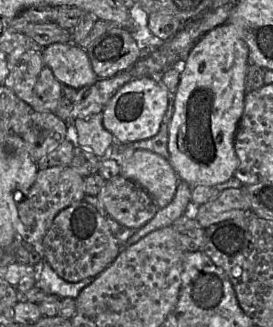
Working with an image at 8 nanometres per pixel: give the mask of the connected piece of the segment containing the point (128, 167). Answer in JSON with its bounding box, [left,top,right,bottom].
[120,149,180,208]

